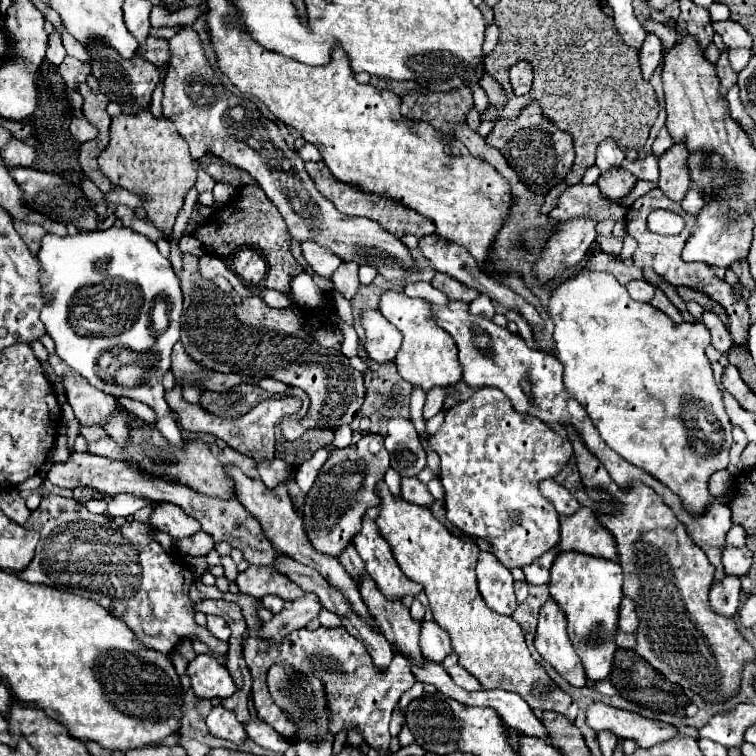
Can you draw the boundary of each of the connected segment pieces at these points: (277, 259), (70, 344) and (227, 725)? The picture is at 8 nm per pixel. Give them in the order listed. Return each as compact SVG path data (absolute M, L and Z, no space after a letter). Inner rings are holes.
M248 184L240 188L232 206L224 210L220 208L218 212L214 212L212 218L206 220L206 224L196 228L194 238L202 242L208 254L218 256L220 260L232 258L232 254L242 246L258 248L262 256L266 258L266 262L270 262L268 276L266 276L266 288L272 288L284 294L290 294L290 280L304 270L290 252L290 234L286 232L286 222L282 220L278 208L270 202L270 198L264 194L264 190L258 184Z
M126 226L80 232L76 236L46 234L36 258L42 266L40 280L44 292L52 296L52 304L40 312L40 320L44 322L48 336L56 342L56 354L92 386L98 386L112 396L128 394L128 398L148 404L156 412L154 426L158 432L174 448L186 450L182 430L164 400L160 378L160 374L170 368L170 352L180 336L182 314L180 280L174 274L170 260L160 254L152 240ZM116 346L158 354L158 374L150 376L136 388L106 384L98 376L98 358Z
M214 706L206 718L206 724L208 724L208 730L218 738L226 738L236 744L246 740L244 726L238 722L236 714L224 706Z

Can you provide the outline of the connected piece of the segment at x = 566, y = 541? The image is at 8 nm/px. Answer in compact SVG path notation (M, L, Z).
M580 508L574 516L560 518L560 550L580 552L596 558L618 560L614 536L598 522L590 508Z

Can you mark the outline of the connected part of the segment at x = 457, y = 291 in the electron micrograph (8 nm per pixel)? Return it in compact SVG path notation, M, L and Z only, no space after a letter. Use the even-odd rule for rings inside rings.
M436 274L434 280L432 280L432 286L446 292L452 300L460 300L460 302L466 302L466 304L478 296L478 292L474 292L472 288L466 288L462 282L458 282L456 278L450 278L446 274Z

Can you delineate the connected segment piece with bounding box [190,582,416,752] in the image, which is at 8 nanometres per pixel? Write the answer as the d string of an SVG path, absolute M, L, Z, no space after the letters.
M194 582L194 586L190 588L190 598L194 602L198 602L202 598L224 598L224 600L236 602L242 608L246 624L248 624L248 636L244 638L242 646L244 646L244 656L246 656L248 668L254 678L252 698L254 698L254 706L258 710L260 720L268 722L284 738L294 736L294 726L290 724L286 714L276 708L276 704L272 702L272 698L268 694L268 686L266 686L268 668L276 662L288 662L288 664L294 664L294 668L300 668L304 672L310 670L320 680L324 680L326 690L328 690L328 704L330 704L330 712L332 712L332 726L330 726L332 734L336 734L342 728L358 728L362 732L364 740L374 750L378 750L378 752L388 750L388 744L390 744L388 722L390 722L392 710L396 708L400 696L408 688L412 688L412 684L416 682L408 668L408 662L402 656L394 656L392 664L386 670L378 670L374 666L374 662L370 660L370 654L366 652L364 644L358 638L350 636L344 628L322 628L320 626L314 632L300 628L300 630L290 632L280 644L268 642L258 634L262 628L262 620L258 618L258 606L260 606L258 598L246 596L242 592L238 592L238 594L220 592L216 586L204 586L202 582Z

